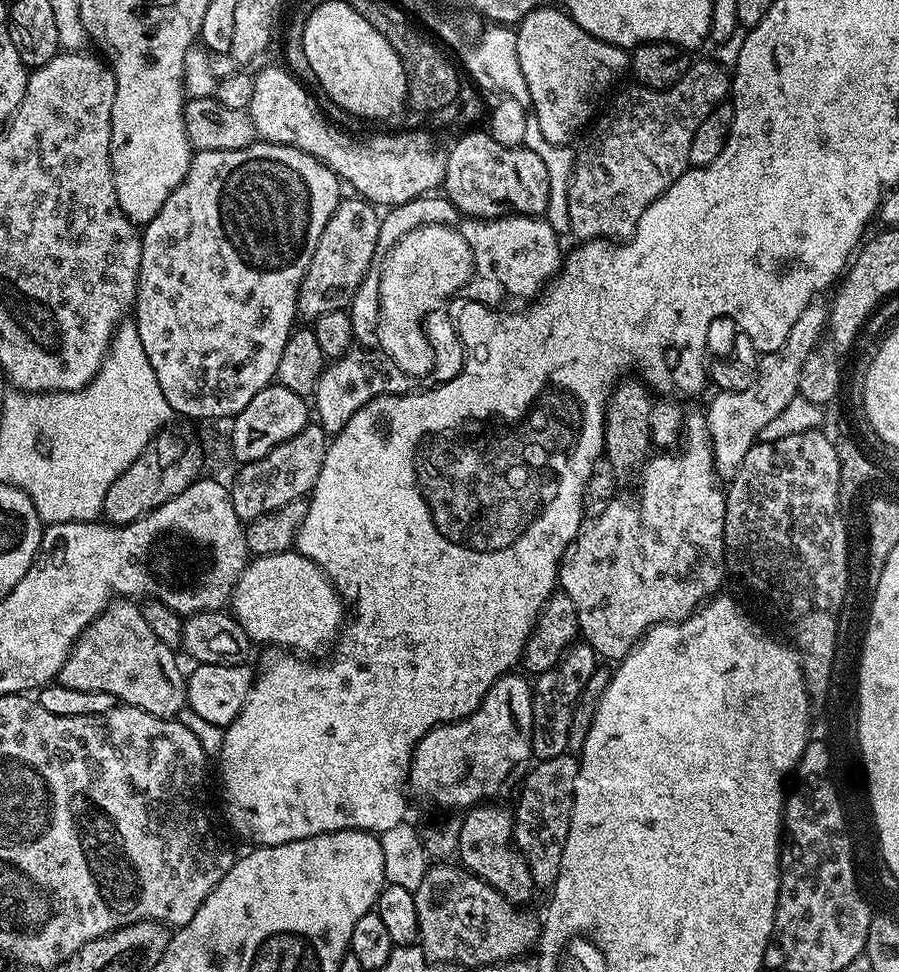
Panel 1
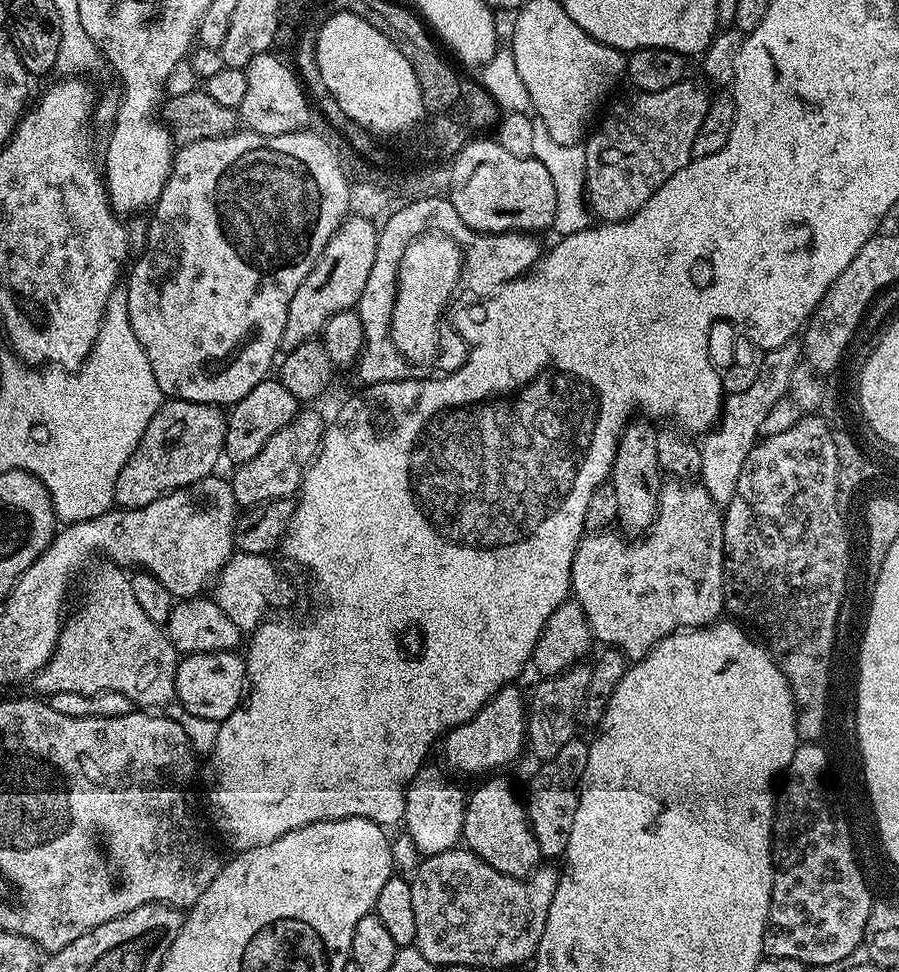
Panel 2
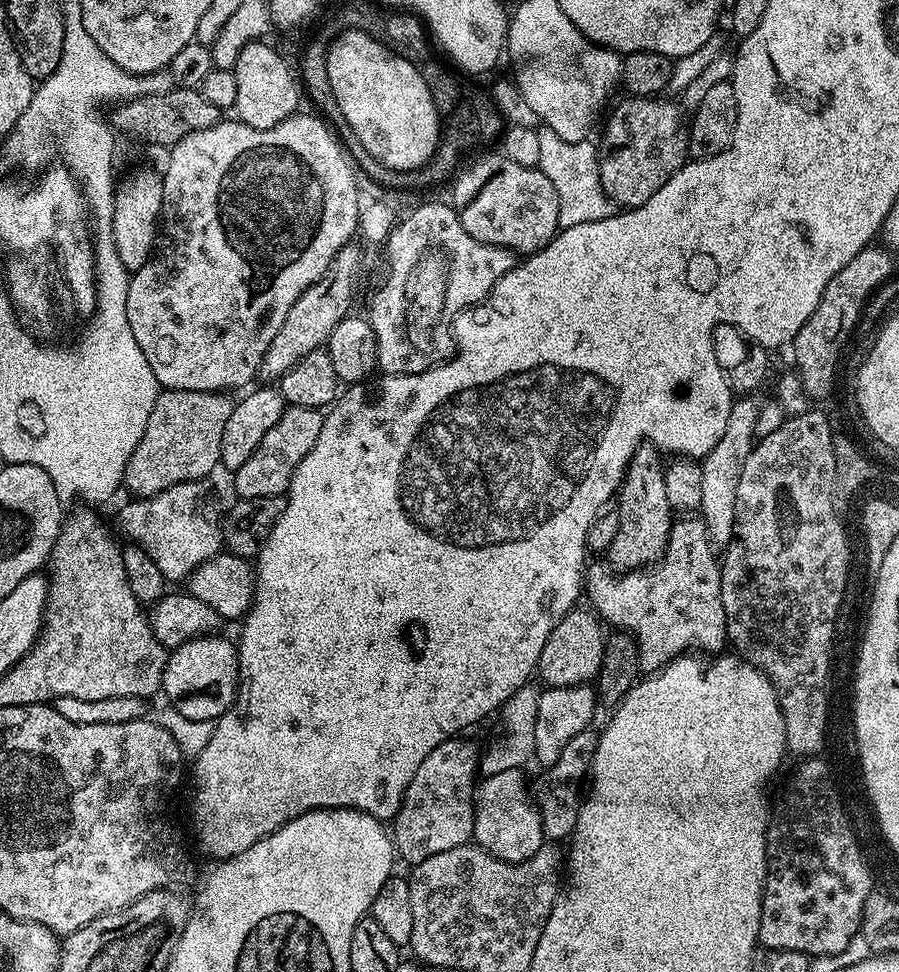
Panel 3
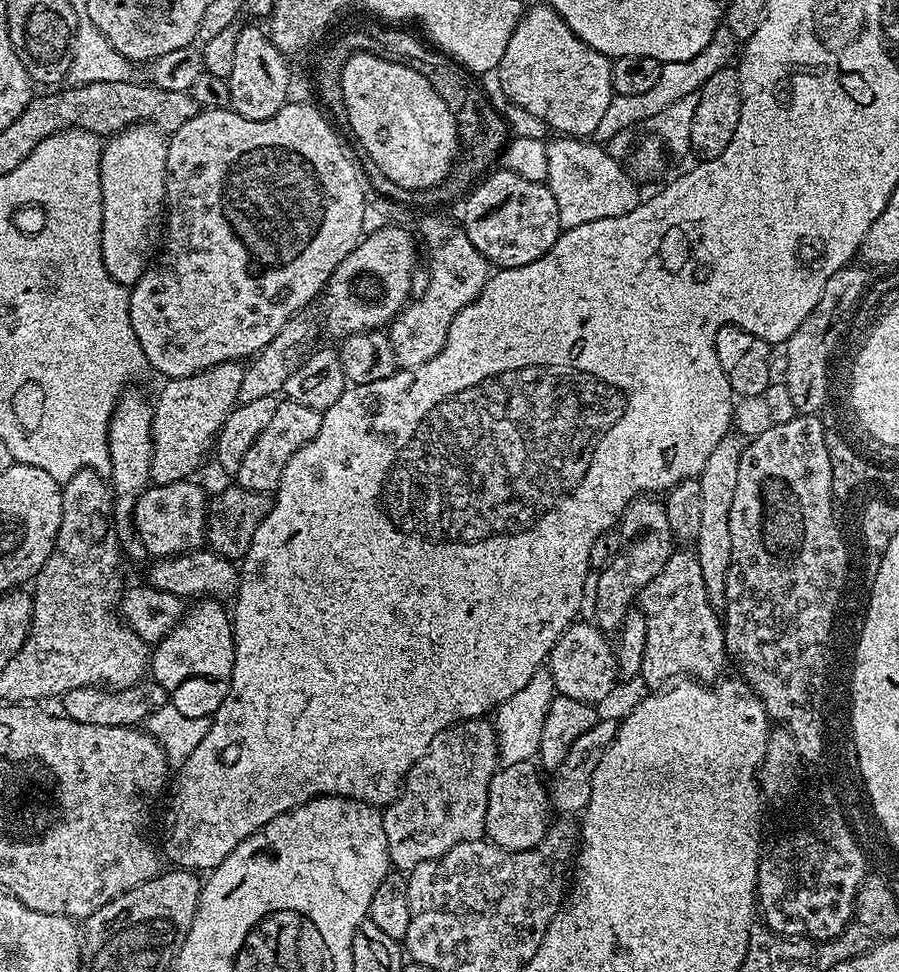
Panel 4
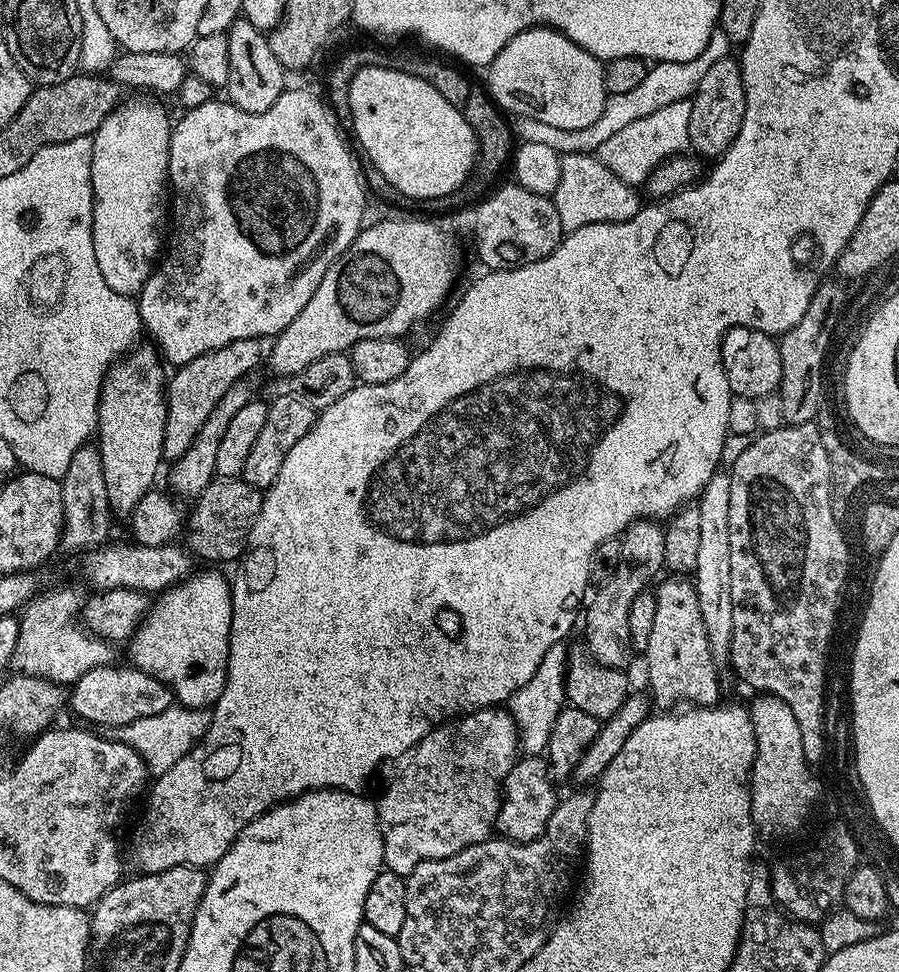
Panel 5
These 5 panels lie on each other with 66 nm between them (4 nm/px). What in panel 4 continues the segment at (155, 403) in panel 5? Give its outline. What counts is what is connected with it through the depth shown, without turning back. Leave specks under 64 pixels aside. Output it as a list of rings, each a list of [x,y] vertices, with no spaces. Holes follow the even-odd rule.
[[[121,396],[116,409],[112,411],[112,421],[108,423],[108,449],[112,470],[110,487],[114,493],[112,519],[116,521],[116,533],[120,539],[122,556],[125,561],[133,560],[141,566],[149,563],[150,557],[132,519],[138,498],[149,487],[152,475],[152,409],[140,396]]]

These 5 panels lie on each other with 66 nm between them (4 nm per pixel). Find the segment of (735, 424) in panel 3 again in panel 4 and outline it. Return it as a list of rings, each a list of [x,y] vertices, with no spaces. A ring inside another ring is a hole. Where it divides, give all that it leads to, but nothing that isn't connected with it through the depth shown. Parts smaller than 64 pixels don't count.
[[[729,434],[714,446],[706,466],[698,477],[702,490],[702,518],[694,551],[698,564],[702,566],[702,578],[706,582],[706,594],[710,602],[717,606],[724,604],[726,594],[726,574],[730,566],[730,506],[734,506],[734,490],[738,487],[738,462],[742,451],[739,435]]]

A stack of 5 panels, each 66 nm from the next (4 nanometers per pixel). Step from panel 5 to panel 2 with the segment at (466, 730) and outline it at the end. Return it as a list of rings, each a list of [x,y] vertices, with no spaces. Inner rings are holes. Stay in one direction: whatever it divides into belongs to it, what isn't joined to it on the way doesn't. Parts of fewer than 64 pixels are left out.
[[[421,768],[404,794],[403,827],[408,827],[408,836],[421,857],[433,856],[457,847],[464,834],[464,806],[466,792],[451,784],[436,768]]]

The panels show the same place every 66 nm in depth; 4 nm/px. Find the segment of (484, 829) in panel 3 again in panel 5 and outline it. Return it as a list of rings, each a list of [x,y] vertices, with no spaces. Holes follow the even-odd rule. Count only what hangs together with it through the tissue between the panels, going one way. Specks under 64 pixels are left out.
[[[543,755],[517,759],[502,785],[495,831],[503,839],[513,840],[519,844],[538,838],[546,830],[550,822],[550,814],[554,814],[556,809],[558,795],[556,796],[555,787],[557,788],[557,785],[548,772],[548,762]]]

